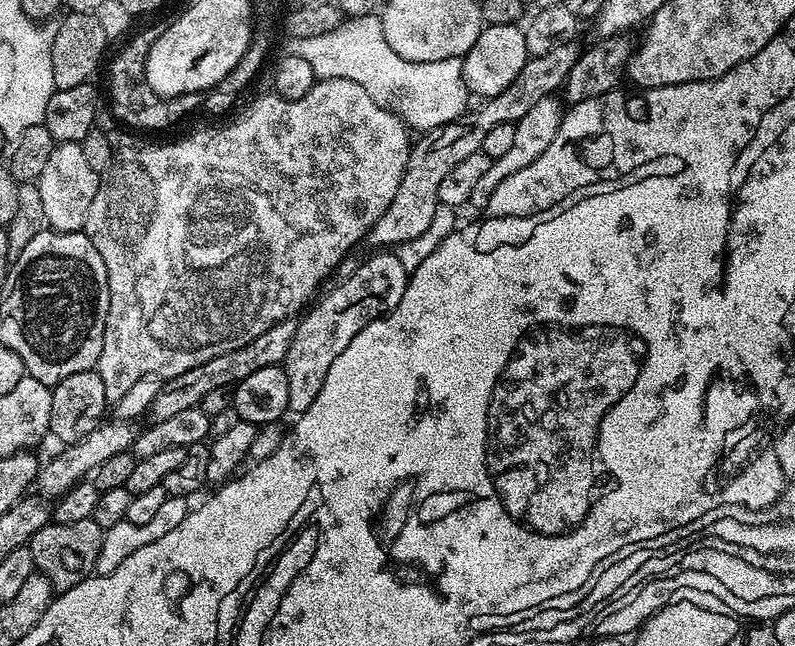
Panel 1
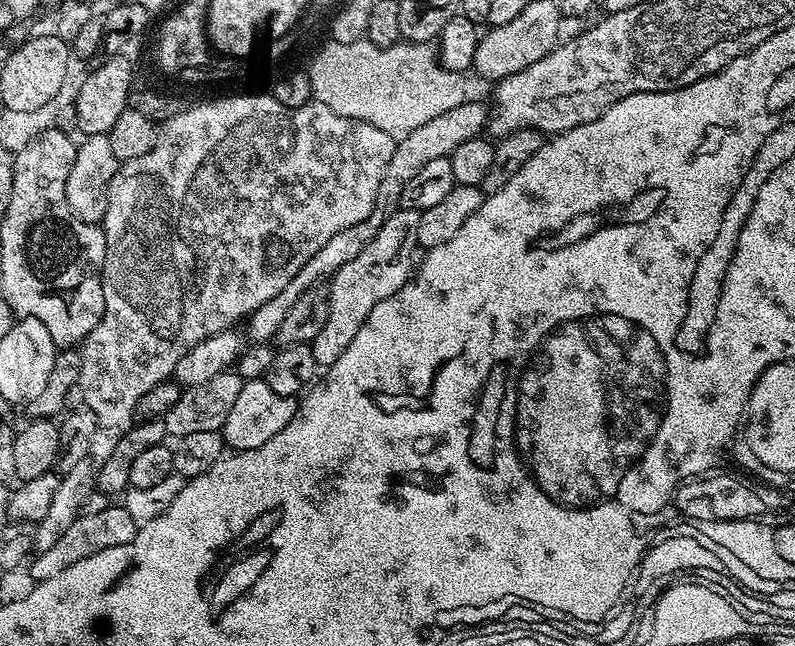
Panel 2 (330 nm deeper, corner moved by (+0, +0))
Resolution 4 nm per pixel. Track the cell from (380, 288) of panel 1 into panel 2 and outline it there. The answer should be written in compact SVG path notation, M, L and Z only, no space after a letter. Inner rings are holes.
M400 208L390 218L386 218L378 234L366 242L366 250L362 250L358 258L346 262L342 270L330 277L330 285L327 287L330 314L326 314L326 326L318 330L318 338L311 342L317 365L327 366L338 362L338 358L342 358L346 351L346 346L354 342L354 334L362 330L362 322L366 322L370 310L374 310L378 302L390 298L390 294L402 290L406 281L411 280L414 261L418 256L419 221L420 213Z

